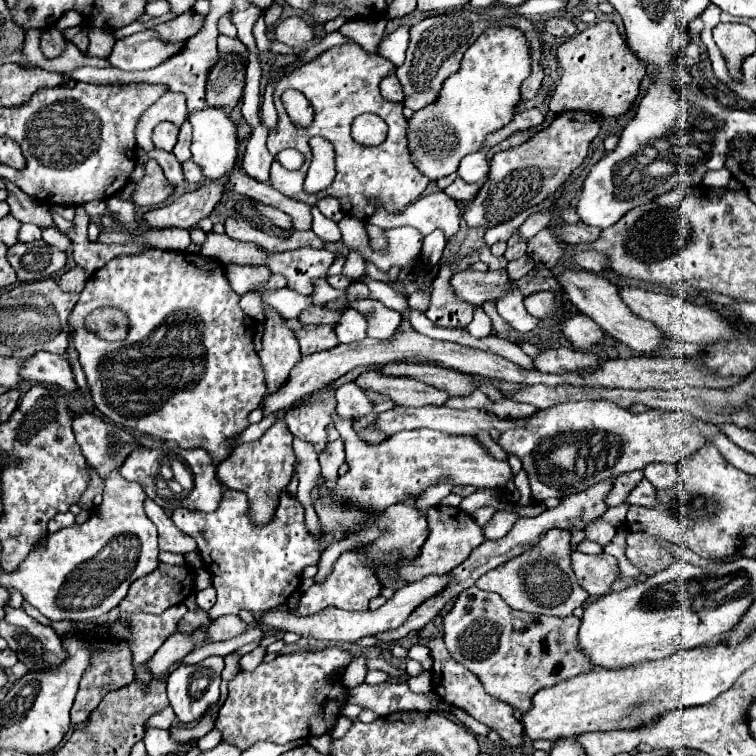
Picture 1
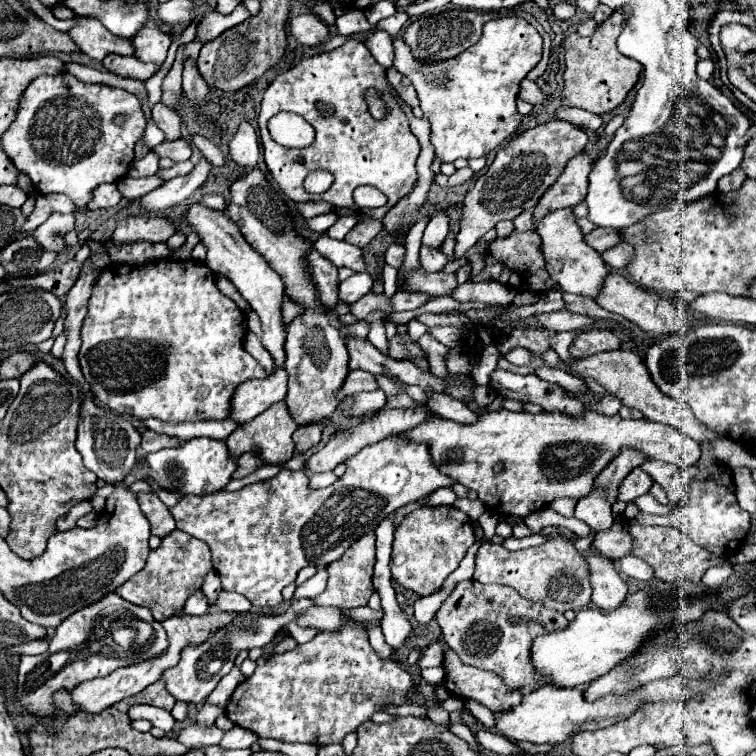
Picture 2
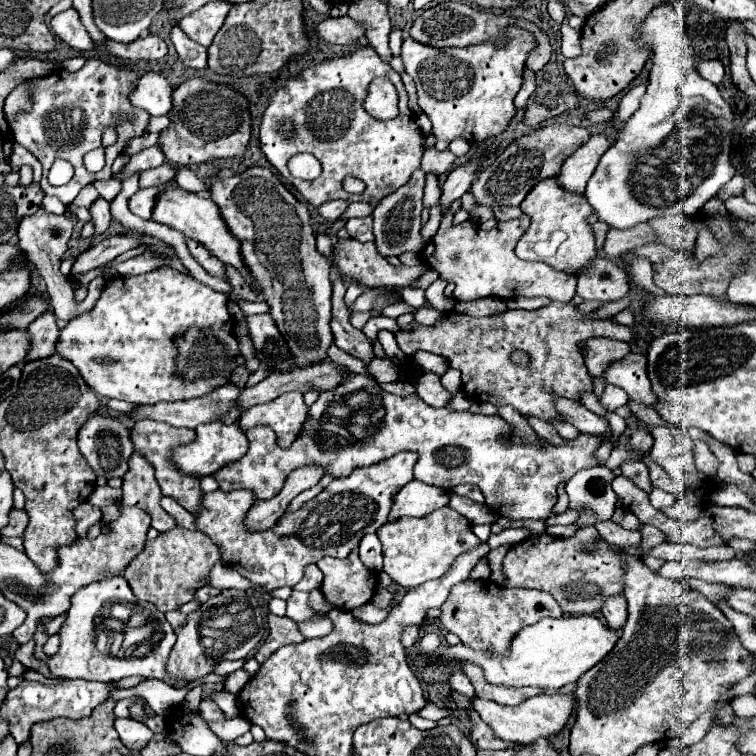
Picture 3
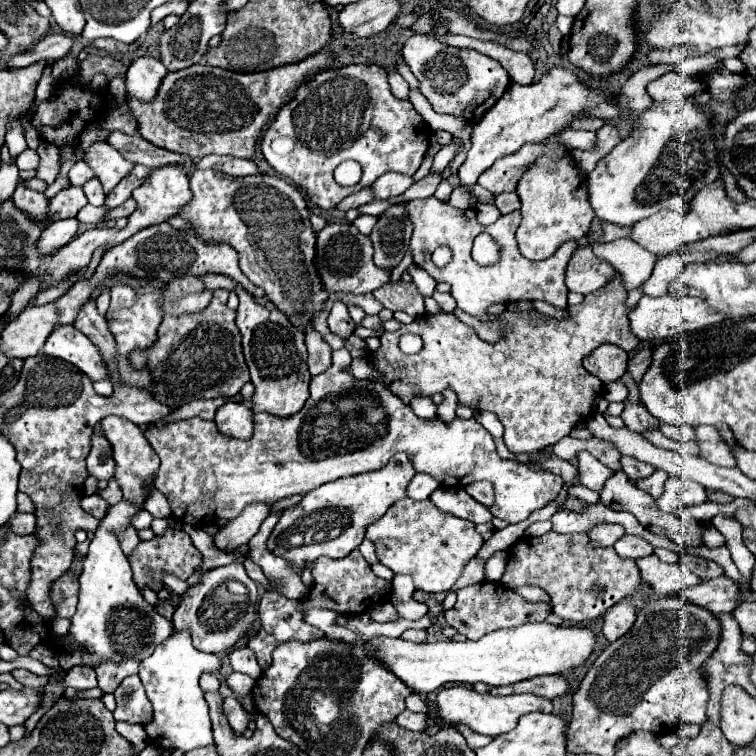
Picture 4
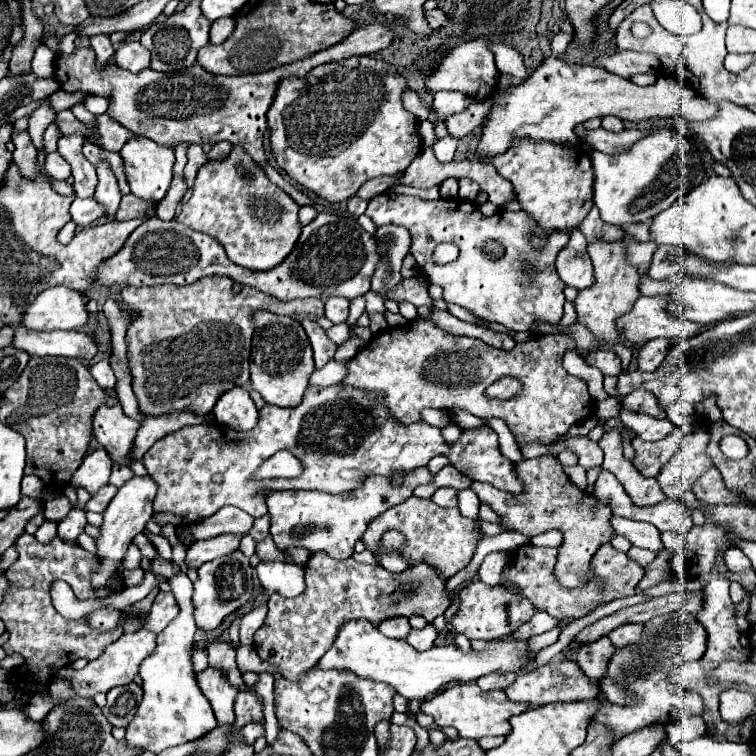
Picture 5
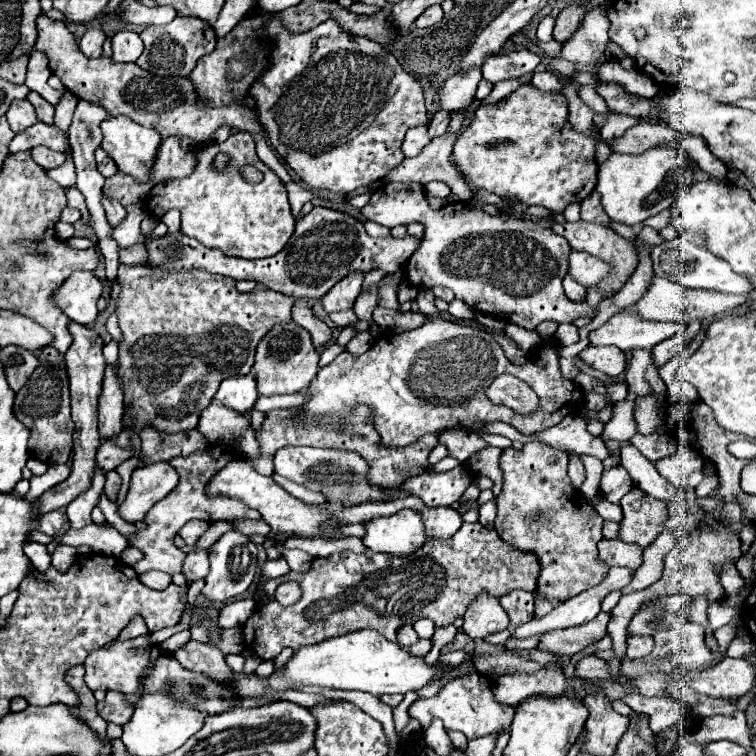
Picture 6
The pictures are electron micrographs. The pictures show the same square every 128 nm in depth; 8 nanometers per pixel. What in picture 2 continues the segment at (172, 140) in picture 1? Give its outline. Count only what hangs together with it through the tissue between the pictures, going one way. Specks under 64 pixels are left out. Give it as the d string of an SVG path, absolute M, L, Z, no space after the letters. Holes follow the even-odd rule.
M156 104L152 108L152 120L154 124L164 132L164 142L172 142L180 138L180 118L176 112L166 108L164 104ZM150 150L144 158L131 163L128 175L134 178L154 175L159 169L158 164L158 157L152 150Z

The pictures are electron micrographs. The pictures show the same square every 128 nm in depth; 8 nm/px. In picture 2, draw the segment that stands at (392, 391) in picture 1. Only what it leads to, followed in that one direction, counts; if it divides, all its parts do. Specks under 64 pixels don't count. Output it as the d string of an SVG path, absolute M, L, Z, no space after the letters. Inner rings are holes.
M352 370L350 376L346 378L344 382L344 388L338 392L340 398L344 396L350 396L350 394L356 394L356 392L372 392L372 390L378 390L378 382L376 382L376 376L374 374L368 374L364 370Z

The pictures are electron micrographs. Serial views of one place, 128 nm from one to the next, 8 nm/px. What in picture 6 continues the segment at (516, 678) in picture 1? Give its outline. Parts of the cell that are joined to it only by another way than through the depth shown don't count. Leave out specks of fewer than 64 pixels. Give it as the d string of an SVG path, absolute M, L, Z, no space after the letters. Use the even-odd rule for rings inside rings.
M480 592L464 614L462 632L470 638L486 638L494 632L502 632L508 626L508 614L500 606L498 598L488 596L488 592Z

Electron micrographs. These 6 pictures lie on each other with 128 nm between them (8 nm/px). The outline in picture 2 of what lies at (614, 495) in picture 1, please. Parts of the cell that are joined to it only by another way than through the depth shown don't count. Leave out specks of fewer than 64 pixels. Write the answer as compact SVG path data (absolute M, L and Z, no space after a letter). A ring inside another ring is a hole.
M634 468L626 478L624 482L620 484L618 488L618 500L620 502L632 502L634 498L642 496L642 494L648 494L652 486L652 478L642 470L642 468Z

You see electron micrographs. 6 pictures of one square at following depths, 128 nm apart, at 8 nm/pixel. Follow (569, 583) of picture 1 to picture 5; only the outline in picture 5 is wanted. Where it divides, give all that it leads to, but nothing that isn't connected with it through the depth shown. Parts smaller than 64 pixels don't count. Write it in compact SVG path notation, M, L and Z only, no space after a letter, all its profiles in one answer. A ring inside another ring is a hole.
M524 544L514 550L510 564L502 570L502 584L516 586L520 594L524 594L538 610L546 610L556 620L564 620L564 616L572 616L574 620L584 618L590 614L596 606L608 604L616 598L632 596L636 594L636 586L644 576L644 570L640 564L630 560L626 554L618 552L612 544L604 544L592 558L592 574L594 580L580 586L580 588L564 588L554 578L554 566L556 566L556 548L536 548L532 544Z

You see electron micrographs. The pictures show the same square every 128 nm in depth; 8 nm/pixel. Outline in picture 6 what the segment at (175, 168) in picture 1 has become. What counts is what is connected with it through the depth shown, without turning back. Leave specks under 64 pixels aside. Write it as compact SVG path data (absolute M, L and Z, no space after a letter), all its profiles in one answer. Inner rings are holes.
M44 146L32 148L32 156L34 156L34 160L36 160L40 166L44 166L46 170L58 168L58 166L62 166L62 164L66 162L66 158L64 158L62 154L58 154L58 152L50 150L50 148L44 148Z

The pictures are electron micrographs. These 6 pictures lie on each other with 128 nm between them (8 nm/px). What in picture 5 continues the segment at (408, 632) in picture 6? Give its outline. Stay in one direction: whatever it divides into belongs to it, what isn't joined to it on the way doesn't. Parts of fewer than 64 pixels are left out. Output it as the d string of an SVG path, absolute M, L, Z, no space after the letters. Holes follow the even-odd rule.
M394 616L384 622L378 622L378 630L390 638L406 638L410 632L410 624L408 624L408 618Z

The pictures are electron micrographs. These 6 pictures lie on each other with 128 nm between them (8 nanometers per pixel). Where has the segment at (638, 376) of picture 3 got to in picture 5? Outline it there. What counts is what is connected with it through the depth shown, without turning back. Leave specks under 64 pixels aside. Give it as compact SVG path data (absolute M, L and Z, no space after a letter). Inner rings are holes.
M650 340L648 344L644 344L638 352L638 370L654 372L664 360L670 346L672 346L672 340Z

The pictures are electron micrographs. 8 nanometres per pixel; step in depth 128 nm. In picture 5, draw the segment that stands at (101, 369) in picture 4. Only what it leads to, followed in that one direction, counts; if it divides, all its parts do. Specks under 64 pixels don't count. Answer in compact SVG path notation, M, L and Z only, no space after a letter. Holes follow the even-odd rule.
M16 326L14 346L30 356L64 356L80 358L90 364L98 354L98 346L92 336L82 330L56 330L56 332L24 332Z

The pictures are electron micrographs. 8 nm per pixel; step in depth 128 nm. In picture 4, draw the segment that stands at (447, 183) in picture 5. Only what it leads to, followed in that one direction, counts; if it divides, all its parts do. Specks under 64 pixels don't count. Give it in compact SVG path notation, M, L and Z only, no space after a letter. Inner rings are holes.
M550 68L540 82L534 82L530 86L512 84L508 92L472 128L472 146L468 150L466 162L458 170L460 182L464 186L474 186L478 176L498 158L514 154L526 142L544 142L552 134L562 132L564 126L568 126L570 120L582 112L590 112L596 118L620 116L620 110L608 92L590 90L588 86L578 82L572 70L566 68Z

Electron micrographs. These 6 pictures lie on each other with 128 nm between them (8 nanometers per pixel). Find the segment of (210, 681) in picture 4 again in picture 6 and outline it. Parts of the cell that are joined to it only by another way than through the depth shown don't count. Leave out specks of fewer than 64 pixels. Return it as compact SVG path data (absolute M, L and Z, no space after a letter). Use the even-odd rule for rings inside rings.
M189 630L178 632L161 643L160 647L164 653L172 654L178 649L183 648L184 645L191 639Z

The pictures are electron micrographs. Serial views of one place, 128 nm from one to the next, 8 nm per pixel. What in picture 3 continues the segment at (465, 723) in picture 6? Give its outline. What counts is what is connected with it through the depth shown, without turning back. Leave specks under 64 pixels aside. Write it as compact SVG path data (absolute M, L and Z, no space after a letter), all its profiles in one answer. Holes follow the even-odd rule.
M538 694L532 696L528 700L524 700L518 706L500 706L494 704L490 700L480 700L480 698L472 698L472 708L480 714L480 718L490 724L496 732L496 736L500 736L502 740L508 742L518 742L518 744L532 744L538 738L552 738L558 736L560 730L566 726L572 710L574 710L576 698L574 694Z

